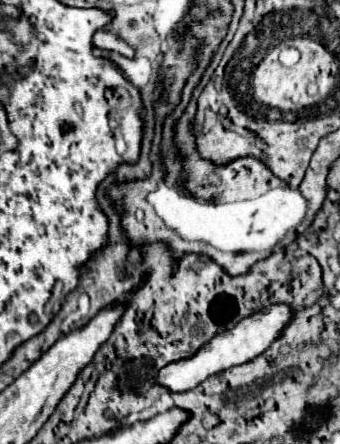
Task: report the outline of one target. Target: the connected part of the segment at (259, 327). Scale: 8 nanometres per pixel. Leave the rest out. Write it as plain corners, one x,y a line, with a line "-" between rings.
271,305
265,307
263,311
257,311
255,315
249,315
241,323
237,323
233,329
227,329
219,335
215,335
211,341
207,341
199,351
195,351
187,359
179,359
175,363
169,363
167,367
161,367
157,373
157,385
167,387
171,393
183,393
193,387
197,387
201,381
207,377
221,373
233,365
241,365
251,361
253,357
261,355
275,337
279,337
281,329
289,323
291,319
291,309
287,305

